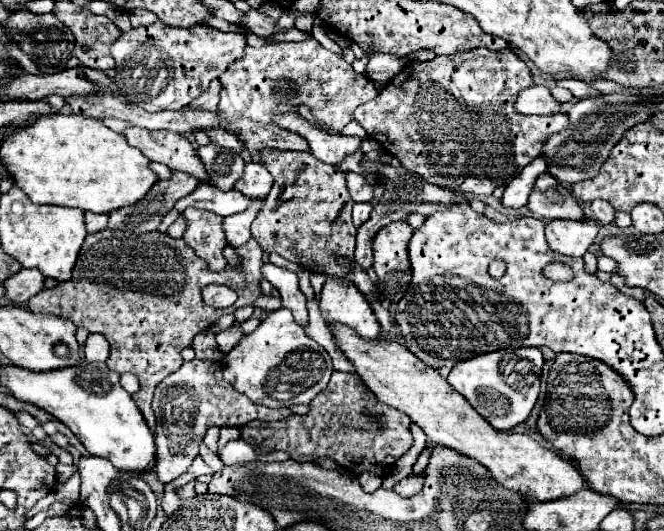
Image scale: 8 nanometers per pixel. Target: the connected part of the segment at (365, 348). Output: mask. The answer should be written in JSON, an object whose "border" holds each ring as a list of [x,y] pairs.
{"border":[[[334,324],[330,328],[336,348],[354,364],[354,370],[374,396],[382,404],[408,414],[410,420],[424,430],[430,442],[452,446],[452,450],[478,460],[492,472],[498,484],[522,492],[530,502],[564,498],[584,488],[584,478],[570,460],[554,450],[546,450],[528,434],[492,430],[492,426],[440,376],[438,370],[426,366],[406,350],[404,344],[394,340],[364,340],[356,330],[344,324]]]}

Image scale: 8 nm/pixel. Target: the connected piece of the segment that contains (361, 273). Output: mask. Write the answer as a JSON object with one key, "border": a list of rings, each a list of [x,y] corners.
{"border":[[[366,138],[362,140],[362,150],[366,154],[362,166],[366,170],[378,170],[378,174],[382,178],[388,178],[386,182],[386,192],[382,196],[382,202],[374,206],[372,210],[372,218],[368,222],[364,222],[364,226],[358,228],[358,236],[356,236],[356,268],[350,272],[350,280],[358,286],[358,290],[366,296],[370,294],[376,294],[376,286],[370,282],[368,278],[368,268],[372,266],[372,238],[378,234],[380,228],[384,228],[386,224],[390,222],[396,222],[396,220],[406,220],[408,214],[412,212],[418,212],[418,214],[432,214],[436,210],[444,210],[448,206],[452,206],[452,200],[458,200],[458,198],[464,198],[464,194],[458,194],[458,192],[452,192],[448,188],[438,188],[438,186],[432,186],[428,182],[420,182],[420,178],[416,178],[416,174],[412,174],[412,170],[404,170],[404,168],[394,168],[394,166],[386,166],[380,162],[380,152],[372,152],[372,140]]]}

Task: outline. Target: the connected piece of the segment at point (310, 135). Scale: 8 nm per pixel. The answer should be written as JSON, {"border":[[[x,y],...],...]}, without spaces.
{"border":[[[296,112],[276,114],[274,124],[302,136],[308,142],[310,154],[314,154],[314,158],[332,166],[336,166],[340,160],[344,160],[348,154],[354,154],[360,148],[360,138],[330,134],[318,126],[312,126],[310,122],[300,118]]]}

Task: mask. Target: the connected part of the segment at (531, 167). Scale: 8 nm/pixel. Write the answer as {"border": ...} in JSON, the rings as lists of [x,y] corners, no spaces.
{"border":[[[542,156],[536,158],[536,160],[532,160],[532,162],[518,174],[518,178],[514,178],[514,180],[506,186],[504,196],[502,196],[502,204],[504,204],[506,208],[522,208],[522,206],[526,206],[528,194],[530,194],[530,190],[532,190],[532,182],[534,182],[534,178],[540,176],[540,172],[542,172],[542,174],[546,172],[546,162],[544,162]]]}

